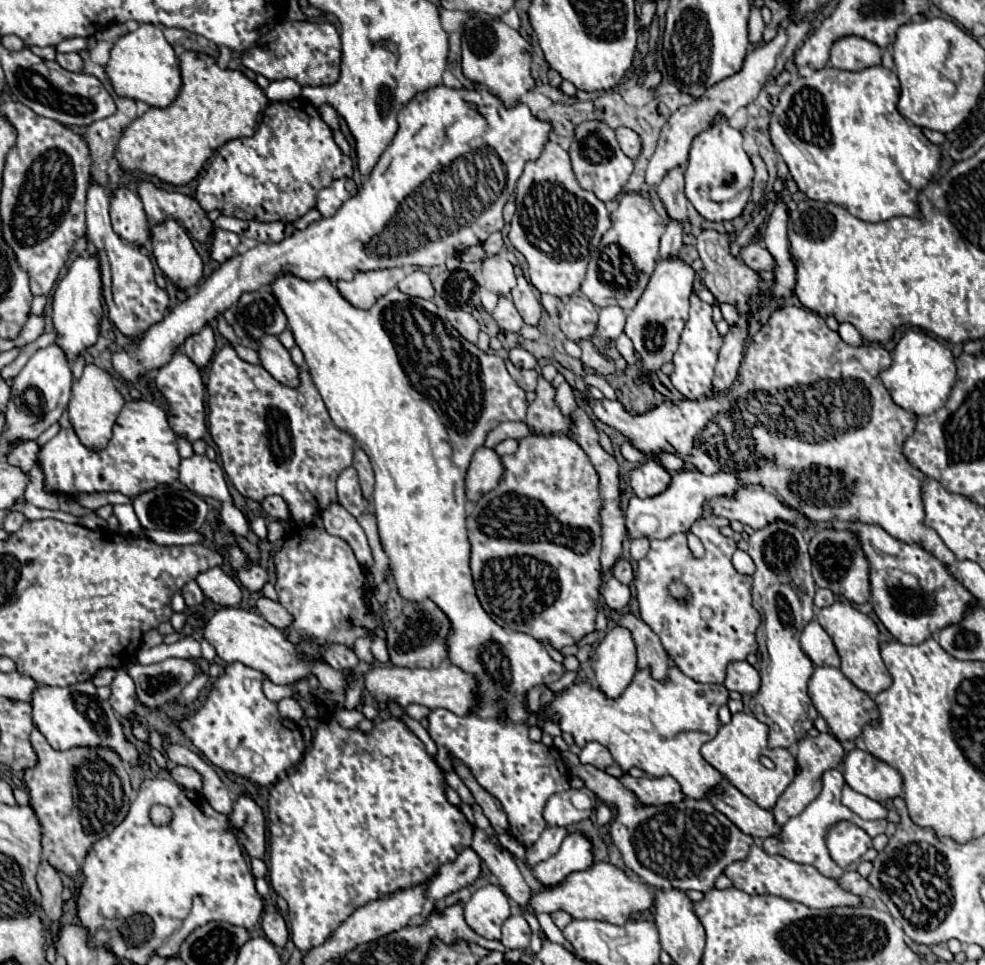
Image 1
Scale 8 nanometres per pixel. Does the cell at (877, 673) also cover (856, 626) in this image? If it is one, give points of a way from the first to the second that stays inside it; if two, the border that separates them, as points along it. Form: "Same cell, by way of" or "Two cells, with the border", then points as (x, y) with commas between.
Same cell, by way of (870, 647)

